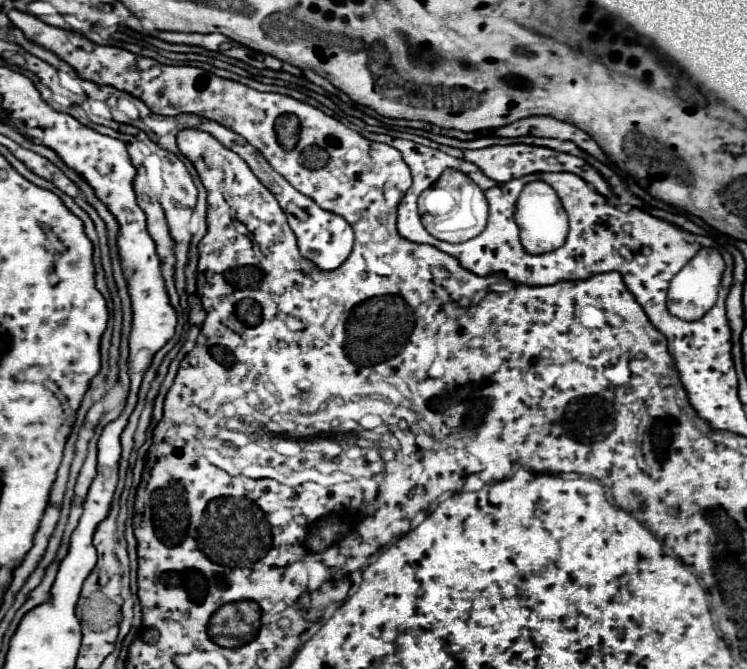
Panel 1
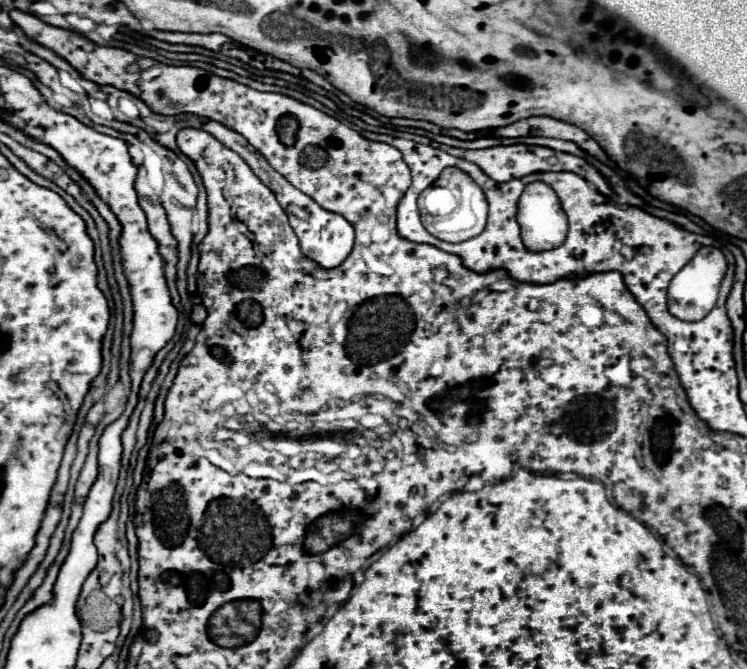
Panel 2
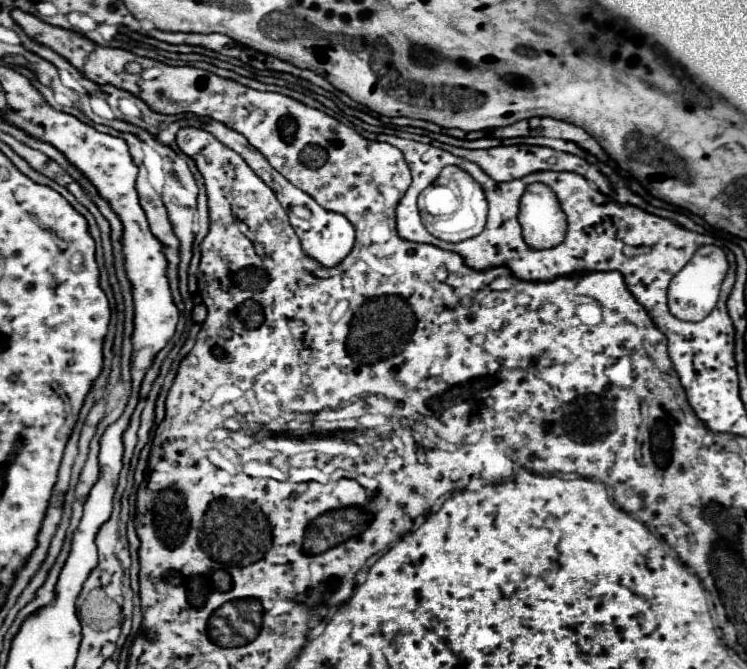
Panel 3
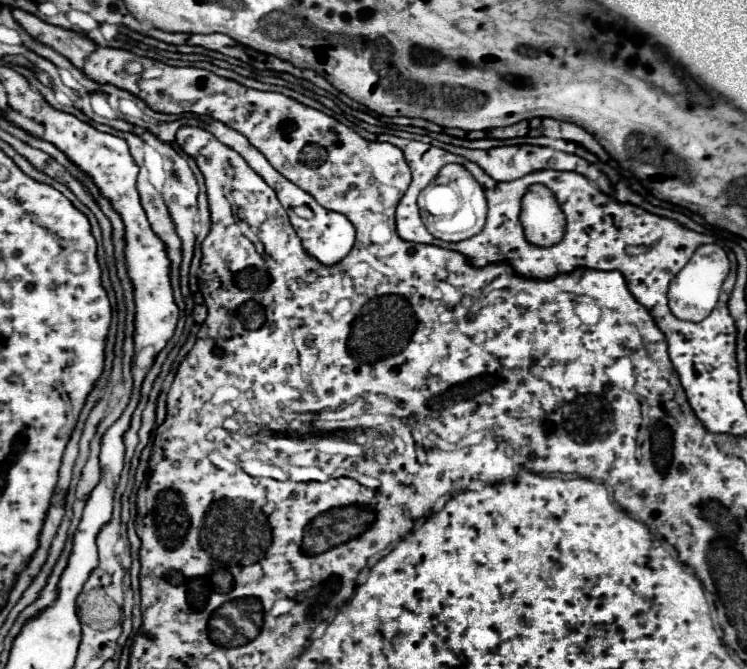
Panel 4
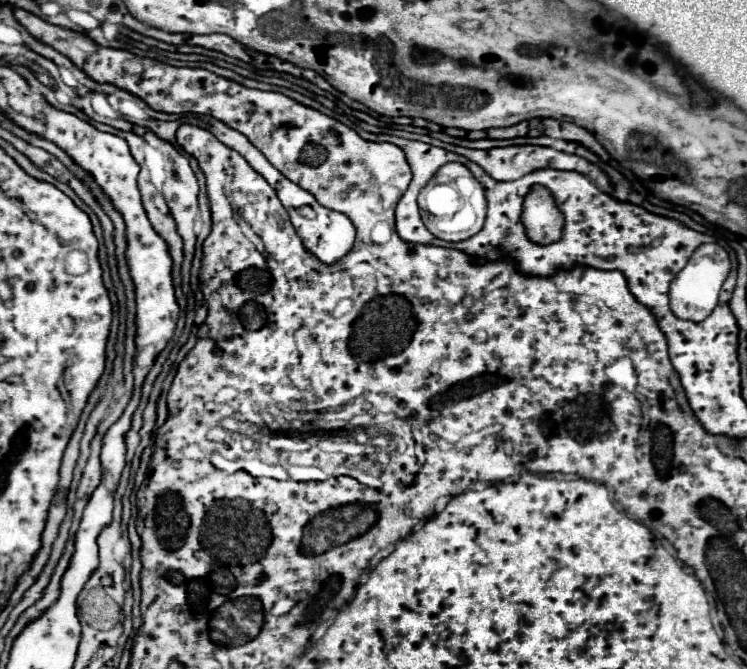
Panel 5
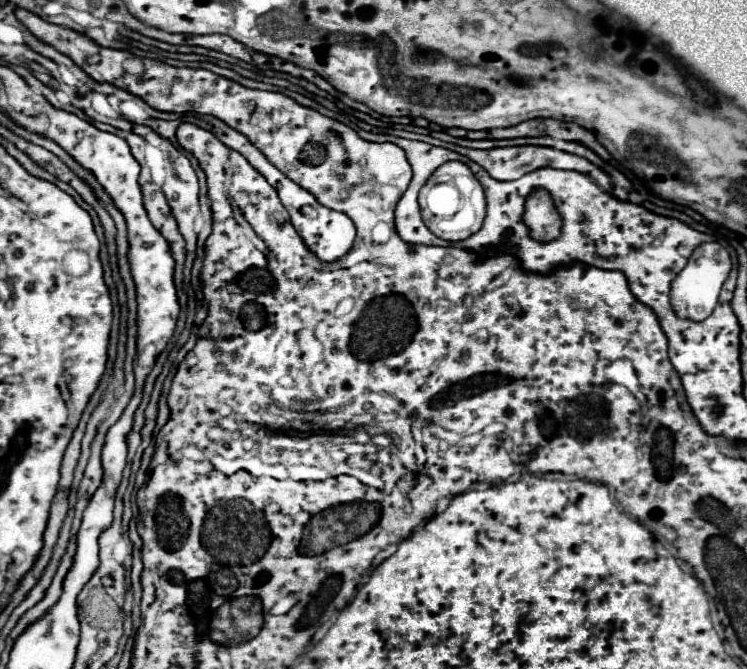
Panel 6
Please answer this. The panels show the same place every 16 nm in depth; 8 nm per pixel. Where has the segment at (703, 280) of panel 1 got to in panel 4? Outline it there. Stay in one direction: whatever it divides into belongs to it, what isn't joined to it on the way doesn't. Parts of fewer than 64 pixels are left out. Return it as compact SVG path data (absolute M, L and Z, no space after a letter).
M718 244L700 246L670 284L668 298L670 298L672 314L690 322L704 320L717 305L721 286L724 278L728 276L728 270L730 270L730 260L724 248L720 248Z

